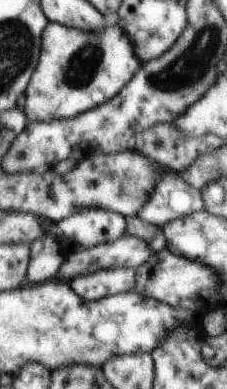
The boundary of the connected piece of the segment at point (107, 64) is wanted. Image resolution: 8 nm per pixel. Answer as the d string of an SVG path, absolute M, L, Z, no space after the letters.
M114 20L99 31L85 31L85 29L51 22L42 36L42 53L38 69L26 90L24 112L30 121L53 121L53 119L78 117L118 96L134 80L143 63L143 59L135 51L134 42L125 33L125 29Z

